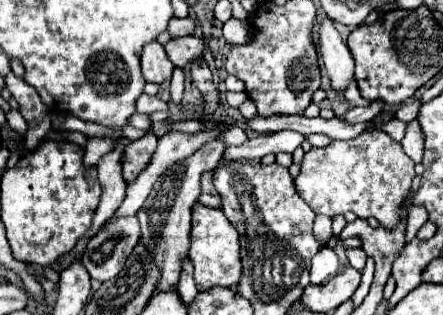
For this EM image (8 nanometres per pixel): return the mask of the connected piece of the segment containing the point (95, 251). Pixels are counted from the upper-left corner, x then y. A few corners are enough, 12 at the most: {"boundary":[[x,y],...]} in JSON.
{"boundary":[[123,217],[87,243],[91,279],[117,277],[141,231]]}

